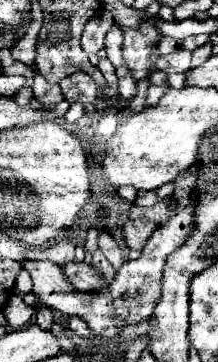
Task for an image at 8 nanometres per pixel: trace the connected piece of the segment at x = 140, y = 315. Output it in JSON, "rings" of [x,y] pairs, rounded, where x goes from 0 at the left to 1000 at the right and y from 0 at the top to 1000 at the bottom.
{"rings":[[[872,547],[844,580],[798,591],[761,619],[725,624],[706,646],[688,652],[651,707],[633,718],[587,718],[523,762],[523,779],[459,807],[459,818],[413,818],[385,807],[339,801],[312,773],[284,762],[284,746],[239,718],[92,718],[101,740],[138,757],[156,785],[156,812],[239,856],[275,856],[312,873],[367,873],[413,901],[422,923],[468,928],[477,939],[514,939],[532,923],[550,923],[560,901],[578,895],[633,895],[651,884],[679,884],[697,873],[697,856],[716,845],[716,829],[734,823],[734,779],[743,779],[743,740],[761,729],[761,713],[780,696],[826,685],[844,663],[890,635],[890,575],[899,547]]]}

